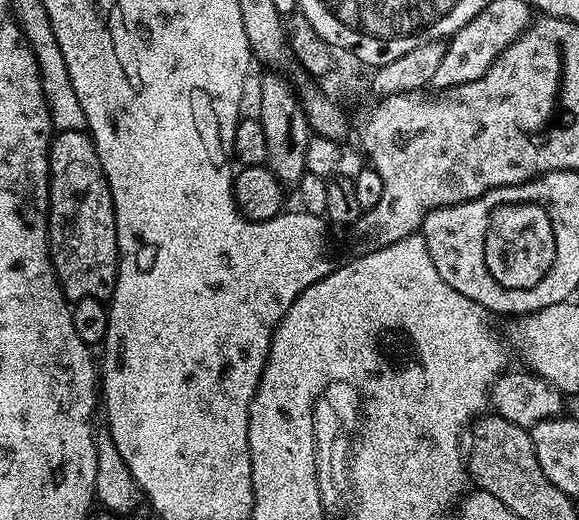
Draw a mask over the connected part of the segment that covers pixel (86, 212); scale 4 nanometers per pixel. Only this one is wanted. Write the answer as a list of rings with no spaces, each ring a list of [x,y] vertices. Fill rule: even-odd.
[[[87,131],[56,132],[53,135],[52,144],[48,148],[48,202],[48,250],[52,253],[52,264],[56,268],[56,277],[60,279],[60,288],[64,291],[64,297],[69,302],[75,302],[84,298],[107,301],[116,285],[116,269],[120,259],[120,251],[116,241],[116,215],[114,214],[114,202],[110,194],[110,186],[106,182],[106,174],[102,170],[102,162],[98,158],[98,150]]]

